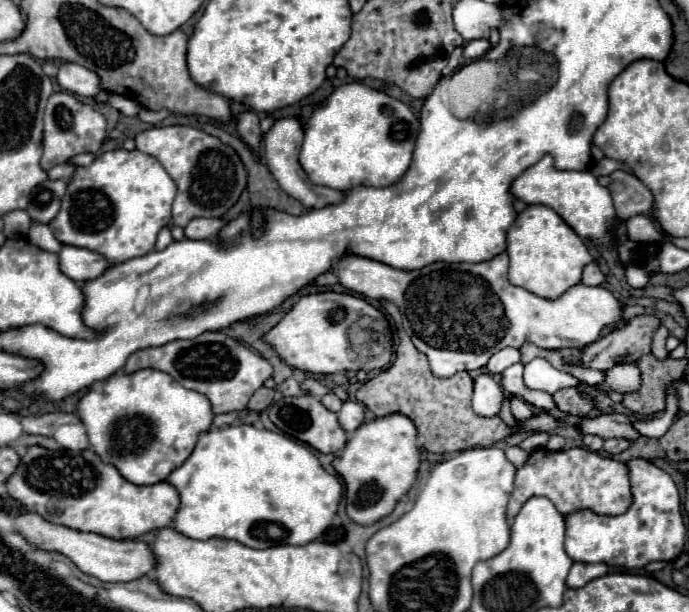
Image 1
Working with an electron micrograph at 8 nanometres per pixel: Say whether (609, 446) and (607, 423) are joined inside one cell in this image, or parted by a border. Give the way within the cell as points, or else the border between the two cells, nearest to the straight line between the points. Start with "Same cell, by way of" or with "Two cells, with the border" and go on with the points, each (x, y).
Two cells, with the border (604, 440), (610, 438), (619, 438), (629, 440), (633, 443)

